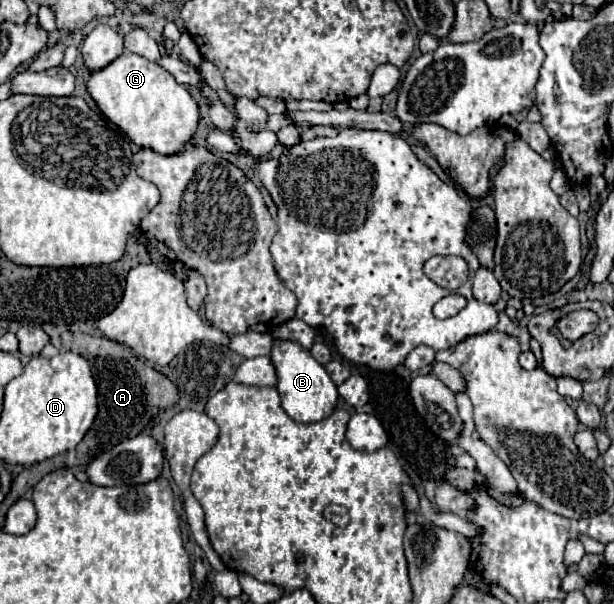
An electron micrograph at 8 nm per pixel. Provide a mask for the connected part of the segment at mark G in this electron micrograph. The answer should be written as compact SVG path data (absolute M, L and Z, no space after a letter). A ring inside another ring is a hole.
M122 53L108 67L92 73L86 85L100 111L138 147L150 147L160 155L174 155L180 153L198 131L200 109L186 85L176 83L164 67L146 57Z

